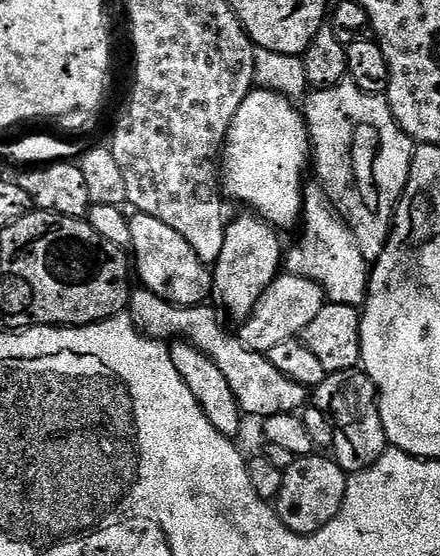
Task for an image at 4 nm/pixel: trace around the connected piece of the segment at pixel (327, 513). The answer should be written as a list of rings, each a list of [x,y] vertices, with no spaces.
[[[332,456],[298,457],[295,463],[291,463],[291,467],[285,469],[283,475],[283,487],[275,502],[279,519],[290,531],[301,537],[318,533],[327,527],[327,523],[331,523],[331,519],[335,519],[335,515],[339,515],[348,486],[349,477],[338,467]]]

